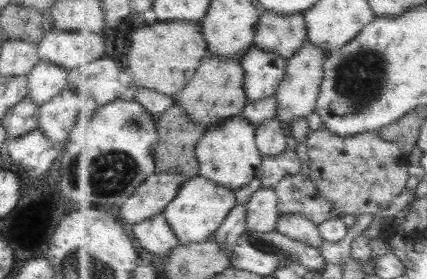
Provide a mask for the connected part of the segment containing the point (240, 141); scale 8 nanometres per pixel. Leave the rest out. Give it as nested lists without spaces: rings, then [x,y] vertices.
[[[230,116],[218,125],[206,128],[197,145],[199,175],[230,189],[240,189],[259,177],[263,166],[263,153],[256,141],[256,127],[242,116]]]

